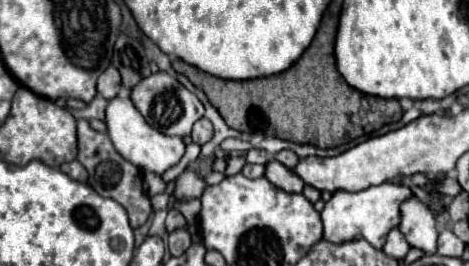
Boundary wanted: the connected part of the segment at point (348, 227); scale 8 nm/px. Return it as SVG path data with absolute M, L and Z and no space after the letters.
M382 182L378 186L370 186L360 192L346 192L338 190L332 194L332 198L326 202L322 210L322 222L324 222L324 238L330 242L342 242L352 238L366 238L374 248L382 248L386 234L400 224L400 206L404 200L412 198L414 192L406 184L396 182Z

